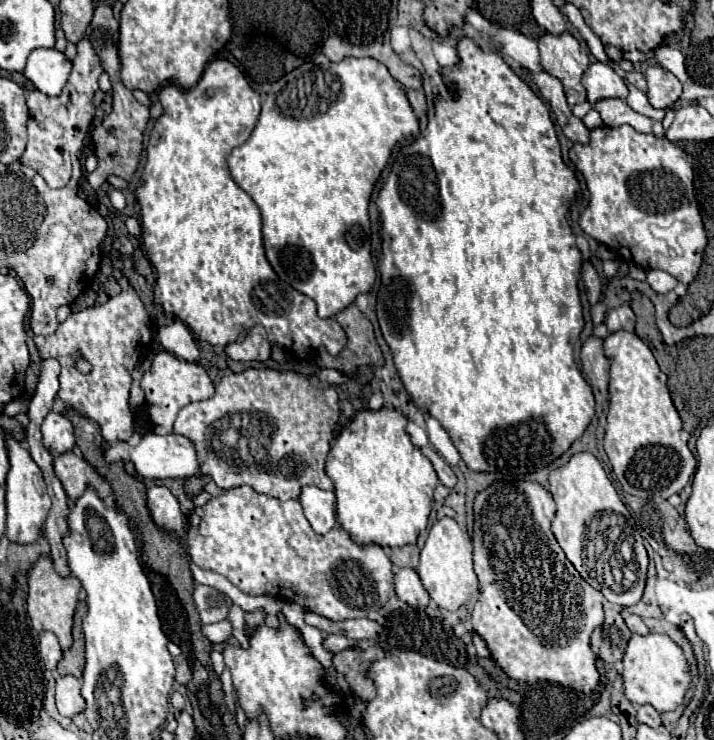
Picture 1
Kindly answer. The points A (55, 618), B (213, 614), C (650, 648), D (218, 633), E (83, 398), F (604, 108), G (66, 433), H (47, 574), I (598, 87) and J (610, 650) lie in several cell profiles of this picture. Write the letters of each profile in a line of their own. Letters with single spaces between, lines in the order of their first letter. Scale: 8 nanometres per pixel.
A H
B
C
D
E
F
G
I
J

